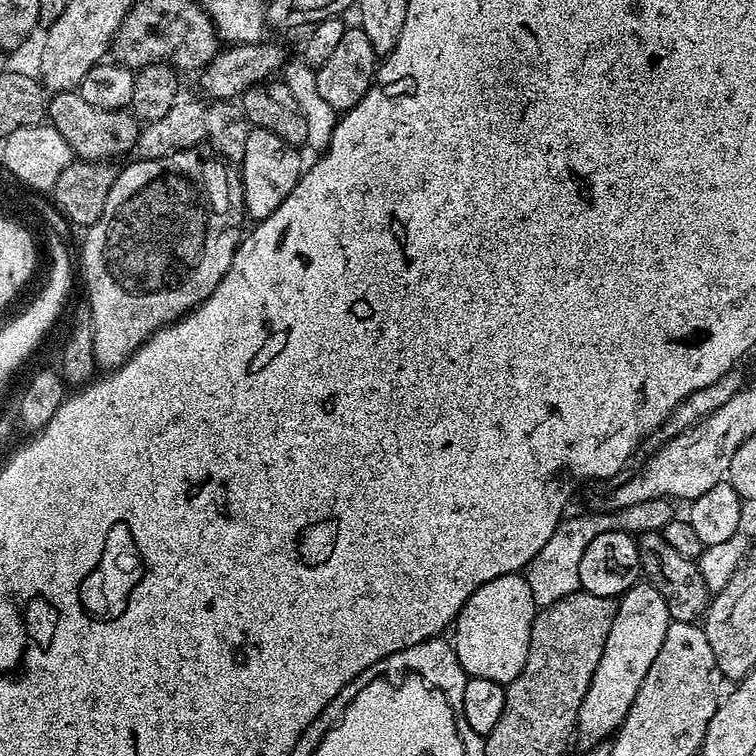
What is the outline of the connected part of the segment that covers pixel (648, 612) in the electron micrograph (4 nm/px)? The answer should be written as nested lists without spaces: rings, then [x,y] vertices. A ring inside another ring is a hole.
[[[638,582],[619,597],[614,626],[610,626],[606,646],[602,646],[602,659],[598,662],[598,670],[594,670],[594,678],[590,678],[590,690],[586,690],[586,698],[582,698],[582,706],[578,710],[576,727],[581,737],[584,735],[588,740],[596,740],[592,742],[604,742],[620,727],[630,706],[634,706],[634,698],[638,698],[638,690],[642,690],[642,678],[646,678],[654,658],[658,658],[658,650],[662,650],[662,642],[666,642],[666,630],[672,625],[672,621],[667,609],[667,599],[651,582]]]

